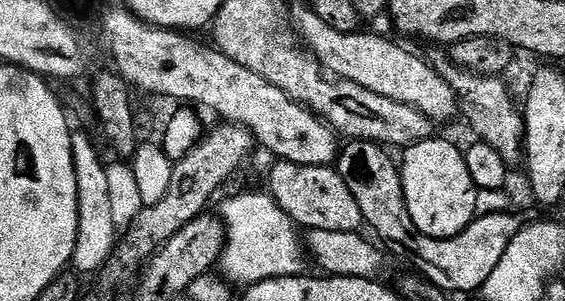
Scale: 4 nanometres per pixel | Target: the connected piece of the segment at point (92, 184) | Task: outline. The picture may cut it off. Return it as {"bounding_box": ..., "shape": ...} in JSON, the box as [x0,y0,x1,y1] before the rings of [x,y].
{"bounding_box":[71,131,117,272],"shape":[[[76,131],[71,141],[74,144],[74,162],[77,170],[77,192],[79,194],[79,234],[77,246],[75,247],[74,267],[79,267],[83,272],[95,272],[107,267],[108,260],[115,253],[117,235],[115,236],[115,200],[111,197],[111,176],[95,149],[95,144],[85,133]]]}

